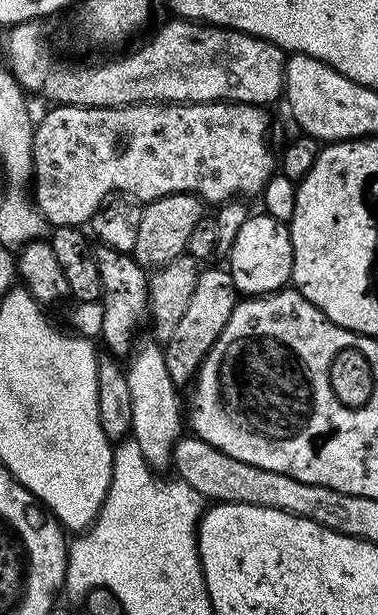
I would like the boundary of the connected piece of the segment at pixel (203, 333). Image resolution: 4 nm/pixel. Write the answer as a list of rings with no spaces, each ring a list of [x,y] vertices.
[[[224,267],[202,269],[182,321],[175,326],[173,335],[163,346],[165,366],[176,386],[183,386],[188,381],[190,383],[196,377],[206,354],[210,352],[211,346],[230,320],[238,299],[239,294],[228,269]]]

